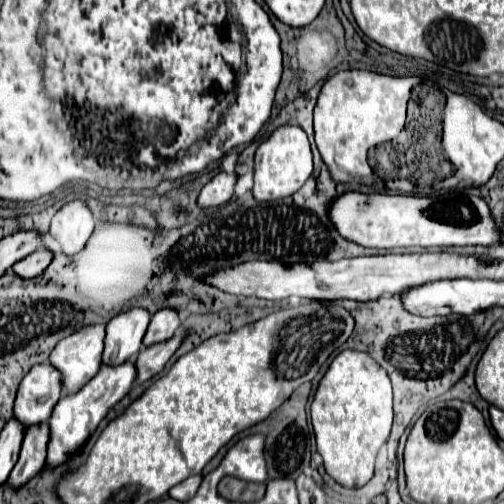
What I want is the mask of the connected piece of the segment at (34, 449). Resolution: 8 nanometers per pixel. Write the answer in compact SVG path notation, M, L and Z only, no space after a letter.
M39 424L39 426L33 426L27 430L23 444L21 444L19 462L15 464L15 468L7 480L7 484L11 484L11 488L25 486L29 480L33 480L41 472L41 468L45 464L45 456L47 456L47 440L49 440L47 424Z

